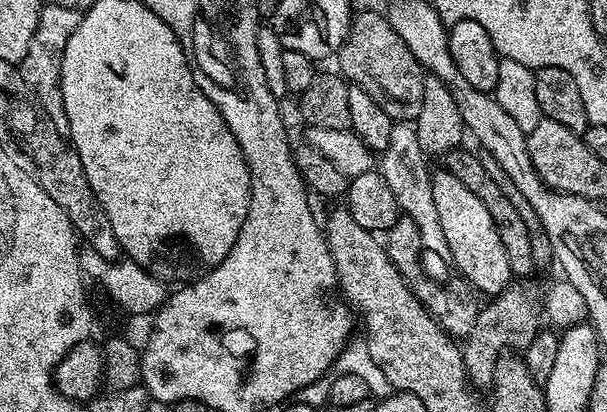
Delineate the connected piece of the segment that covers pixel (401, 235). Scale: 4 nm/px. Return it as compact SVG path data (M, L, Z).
M400 217L391 226L389 238L391 238L389 250L393 265L397 265L399 272L408 280L414 281L415 296L421 300L430 315L443 326L443 330L452 337L466 337L469 333L473 333L473 325L477 325L477 317L481 310L481 299L471 284L459 277L455 277L452 283L447 283L444 287L431 287L431 283L427 279L415 280L419 275L419 255L421 256L419 230L415 223Z

